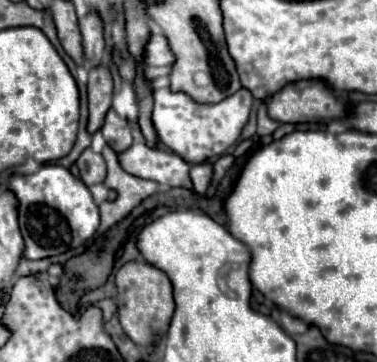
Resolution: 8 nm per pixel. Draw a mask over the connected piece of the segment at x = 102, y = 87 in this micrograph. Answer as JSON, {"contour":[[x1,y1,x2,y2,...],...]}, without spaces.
{"contour":[[91,67,87,83,87,99,89,99,87,131,91,135,101,129,105,115,111,107,111,97,113,97,113,81,109,71,105,67]]}

